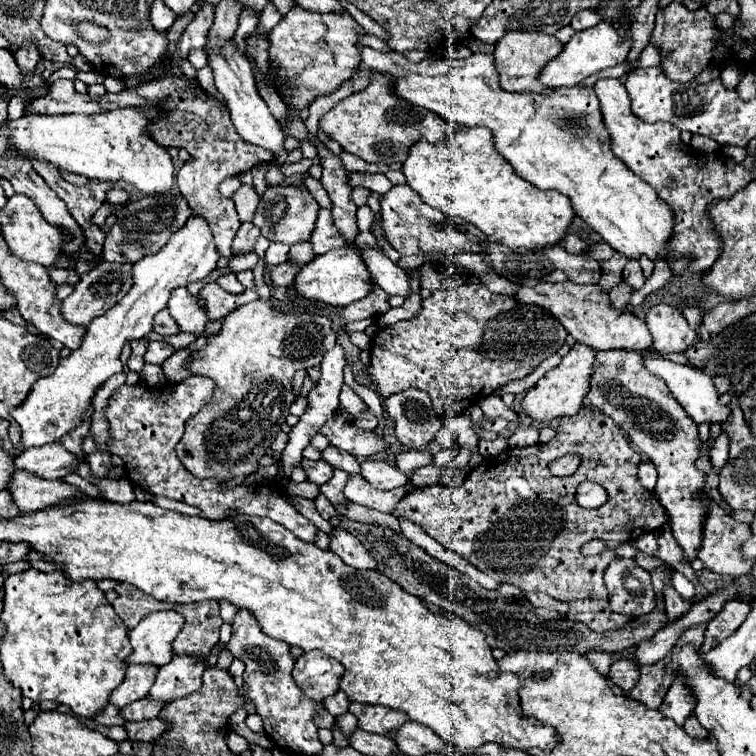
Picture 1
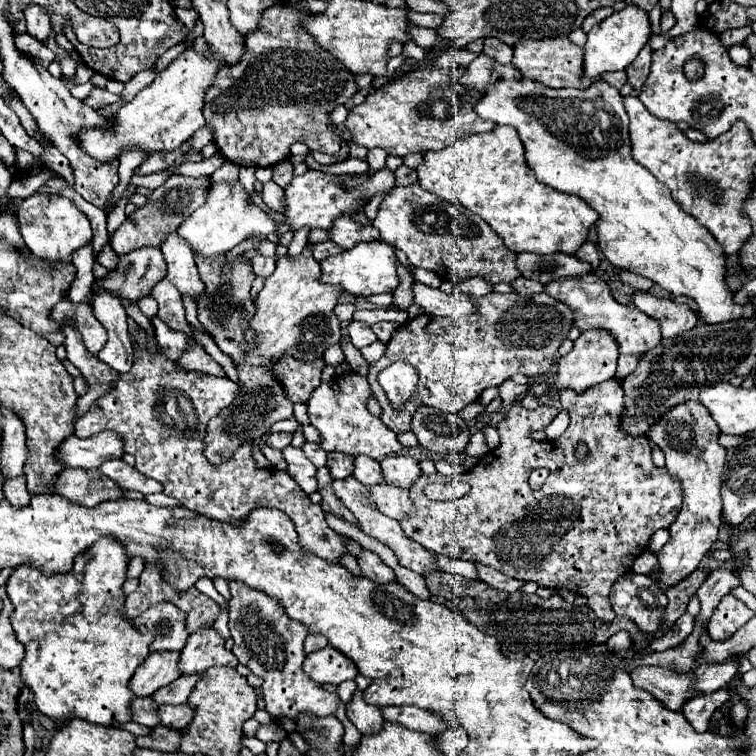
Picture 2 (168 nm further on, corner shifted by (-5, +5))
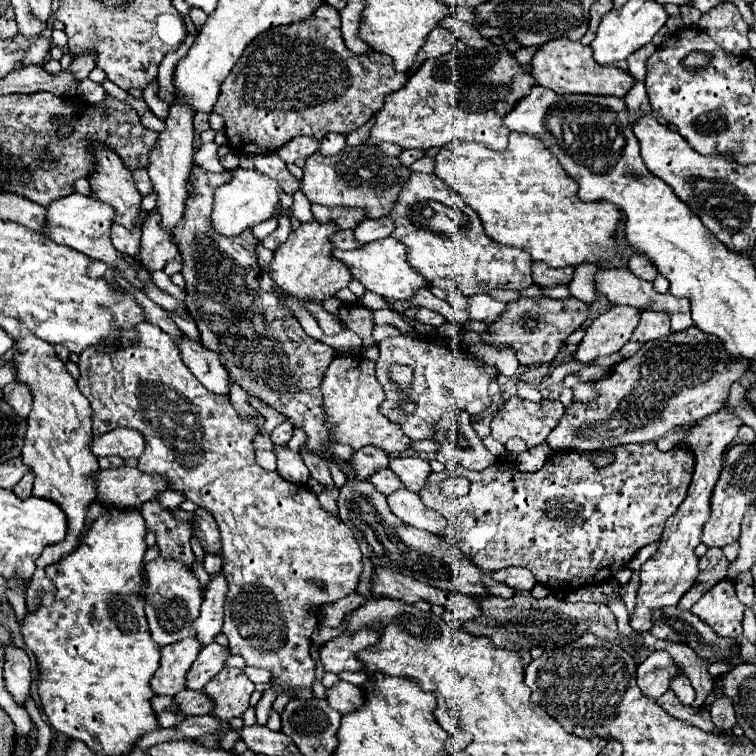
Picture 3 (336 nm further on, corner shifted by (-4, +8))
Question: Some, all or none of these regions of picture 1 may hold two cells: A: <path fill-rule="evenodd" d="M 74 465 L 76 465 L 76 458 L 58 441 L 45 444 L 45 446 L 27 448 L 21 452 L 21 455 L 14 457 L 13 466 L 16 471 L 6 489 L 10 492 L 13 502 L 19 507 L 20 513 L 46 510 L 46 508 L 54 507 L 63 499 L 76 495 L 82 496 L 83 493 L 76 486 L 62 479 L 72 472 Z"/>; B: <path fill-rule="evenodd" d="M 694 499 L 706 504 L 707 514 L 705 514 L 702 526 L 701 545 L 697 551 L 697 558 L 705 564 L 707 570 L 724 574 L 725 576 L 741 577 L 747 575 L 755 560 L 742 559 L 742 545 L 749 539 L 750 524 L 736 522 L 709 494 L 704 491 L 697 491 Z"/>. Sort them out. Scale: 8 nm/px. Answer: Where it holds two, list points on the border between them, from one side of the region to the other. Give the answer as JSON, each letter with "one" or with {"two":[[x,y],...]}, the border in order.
{"A":{"two":[[16,470],[27,471],[44,479],[61,479]]},"B":"one"}

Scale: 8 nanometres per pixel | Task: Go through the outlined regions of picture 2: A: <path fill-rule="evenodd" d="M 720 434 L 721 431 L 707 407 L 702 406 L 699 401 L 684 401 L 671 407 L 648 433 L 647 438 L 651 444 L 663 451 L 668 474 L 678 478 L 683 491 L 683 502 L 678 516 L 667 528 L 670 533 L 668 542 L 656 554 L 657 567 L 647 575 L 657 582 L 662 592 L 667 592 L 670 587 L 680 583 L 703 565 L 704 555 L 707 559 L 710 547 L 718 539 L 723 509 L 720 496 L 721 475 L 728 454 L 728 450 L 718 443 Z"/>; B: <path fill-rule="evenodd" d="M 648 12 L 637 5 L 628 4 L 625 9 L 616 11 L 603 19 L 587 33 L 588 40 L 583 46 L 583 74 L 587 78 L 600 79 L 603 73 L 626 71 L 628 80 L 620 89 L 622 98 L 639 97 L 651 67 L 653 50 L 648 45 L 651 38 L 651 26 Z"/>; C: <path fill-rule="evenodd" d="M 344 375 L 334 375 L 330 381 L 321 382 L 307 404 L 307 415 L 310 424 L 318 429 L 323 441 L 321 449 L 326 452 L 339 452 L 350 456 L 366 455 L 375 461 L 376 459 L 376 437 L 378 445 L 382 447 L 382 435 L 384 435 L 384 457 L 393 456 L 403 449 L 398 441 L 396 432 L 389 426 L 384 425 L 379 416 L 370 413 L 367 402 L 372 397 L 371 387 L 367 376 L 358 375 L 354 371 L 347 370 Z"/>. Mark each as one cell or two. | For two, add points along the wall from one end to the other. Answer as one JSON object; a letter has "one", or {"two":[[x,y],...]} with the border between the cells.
{"A":"one","B":{"two":[[647,44],[637,53],[625,70]]},"C":"one"}

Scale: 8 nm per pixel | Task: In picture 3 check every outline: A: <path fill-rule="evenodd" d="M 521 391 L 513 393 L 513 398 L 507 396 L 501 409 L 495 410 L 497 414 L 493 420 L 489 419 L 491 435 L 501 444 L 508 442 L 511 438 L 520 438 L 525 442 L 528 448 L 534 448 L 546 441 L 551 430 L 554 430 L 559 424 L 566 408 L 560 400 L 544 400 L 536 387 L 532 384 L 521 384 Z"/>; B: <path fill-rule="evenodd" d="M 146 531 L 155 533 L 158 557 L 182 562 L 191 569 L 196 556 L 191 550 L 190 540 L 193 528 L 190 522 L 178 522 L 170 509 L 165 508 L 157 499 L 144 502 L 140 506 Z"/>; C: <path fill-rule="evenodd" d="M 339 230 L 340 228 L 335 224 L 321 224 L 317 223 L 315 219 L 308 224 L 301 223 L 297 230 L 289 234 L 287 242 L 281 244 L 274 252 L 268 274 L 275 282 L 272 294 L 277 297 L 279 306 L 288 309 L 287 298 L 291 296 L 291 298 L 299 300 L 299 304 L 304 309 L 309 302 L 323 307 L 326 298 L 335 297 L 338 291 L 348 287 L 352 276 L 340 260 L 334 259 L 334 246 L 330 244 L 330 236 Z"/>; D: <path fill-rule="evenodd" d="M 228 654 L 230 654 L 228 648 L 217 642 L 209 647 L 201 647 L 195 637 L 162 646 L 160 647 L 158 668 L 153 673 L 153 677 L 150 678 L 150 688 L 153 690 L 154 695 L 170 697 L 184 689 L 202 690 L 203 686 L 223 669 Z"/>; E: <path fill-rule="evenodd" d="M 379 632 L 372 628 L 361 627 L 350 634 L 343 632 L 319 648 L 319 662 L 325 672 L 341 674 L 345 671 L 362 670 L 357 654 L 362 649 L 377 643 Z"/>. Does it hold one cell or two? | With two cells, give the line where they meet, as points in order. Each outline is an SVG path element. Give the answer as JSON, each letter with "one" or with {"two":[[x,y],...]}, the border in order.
{"A":{"two":[[515,393],[535,402],[541,400]]},"B":"one","C":"one","D":{"two":[[202,647],[185,672],[184,685],[186,688]]},"E":"one"}

